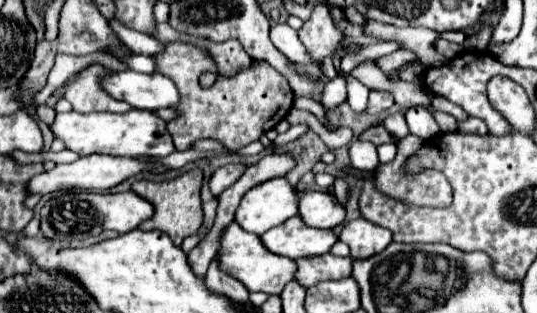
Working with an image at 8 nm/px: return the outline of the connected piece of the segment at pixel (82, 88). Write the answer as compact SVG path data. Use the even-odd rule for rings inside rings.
M92 63L80 73L76 73L76 79L66 87L64 99L72 103L74 111L78 113L92 113L92 111L130 111L132 107L124 101L112 99L102 89L102 77L110 71L100 65Z

